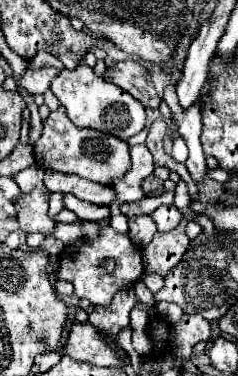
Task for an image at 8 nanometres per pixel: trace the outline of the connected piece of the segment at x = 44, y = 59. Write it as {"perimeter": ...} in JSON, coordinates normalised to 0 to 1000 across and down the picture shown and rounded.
{"perimeter":[[[164,141],[130,168],[113,168],[113,184],[147,184],[147,178],[181,178],[181,173],[265,184],[265,168],[248,168],[248,157],[231,146],[206,146],[206,141]]]}

